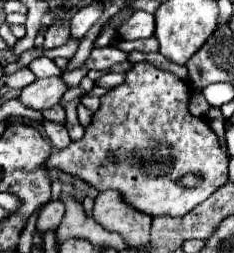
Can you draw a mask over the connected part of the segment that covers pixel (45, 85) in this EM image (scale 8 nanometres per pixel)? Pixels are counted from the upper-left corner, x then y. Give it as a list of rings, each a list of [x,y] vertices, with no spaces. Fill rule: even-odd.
[[[49,77],[49,79],[37,79],[35,83],[21,89],[17,101],[21,101],[25,107],[45,111],[59,103],[61,95],[67,91],[67,85],[61,77]]]

